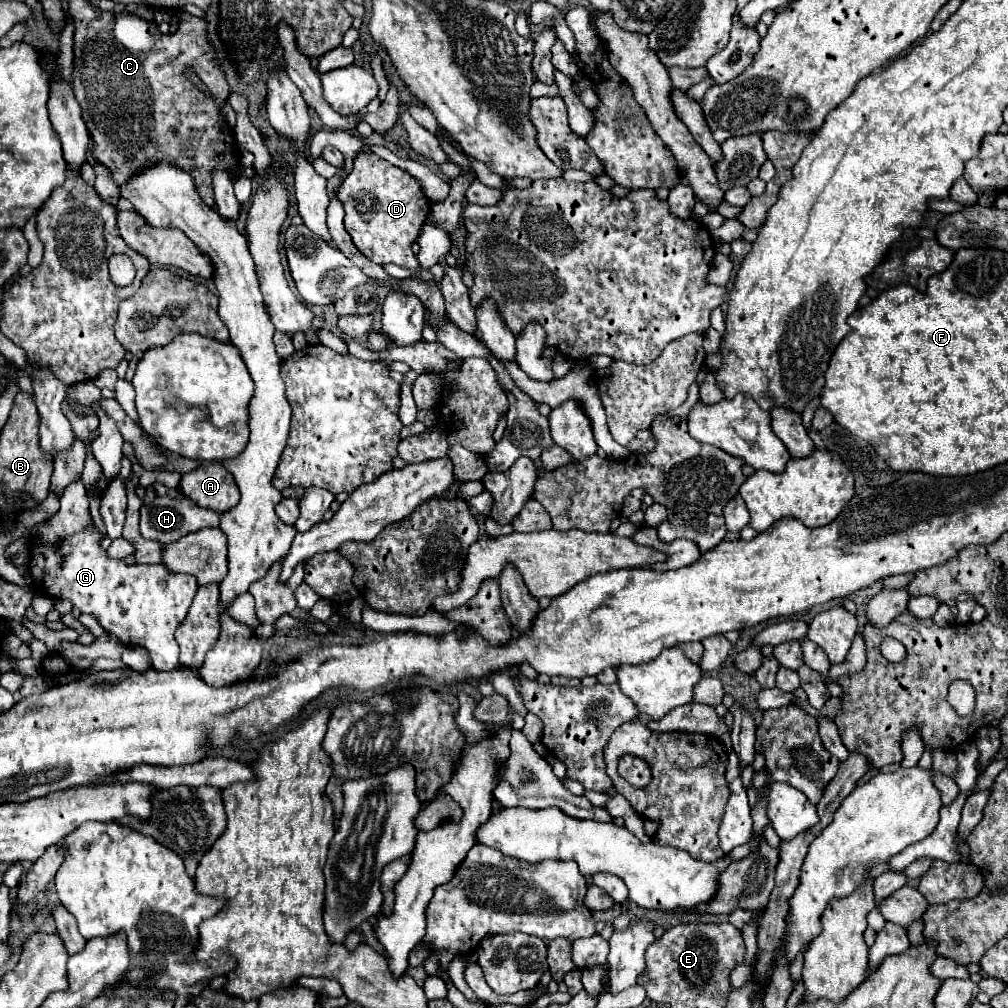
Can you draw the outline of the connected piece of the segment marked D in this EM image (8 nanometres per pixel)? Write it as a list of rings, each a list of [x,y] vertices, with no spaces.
[[[358,153],[352,173],[336,191],[342,201],[346,217],[344,227],[354,245],[374,263],[394,263],[404,269],[418,269],[420,263],[412,253],[412,243],[430,215],[430,199],[424,195],[420,183],[396,165],[380,159],[376,153]]]

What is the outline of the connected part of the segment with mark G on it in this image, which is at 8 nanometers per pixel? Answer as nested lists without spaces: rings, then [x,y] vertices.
[[[90,523],[84,531],[78,531],[74,535],[64,535],[56,545],[44,543],[42,539],[34,539],[30,543],[30,577],[32,585],[40,591],[44,591],[52,599],[66,599],[70,601],[80,613],[96,617],[96,621],[102,625],[102,629],[114,637],[118,637],[124,645],[138,645],[144,647],[150,655],[152,667],[156,671],[172,671],[180,665],[178,661],[178,643],[174,639],[176,627],[184,621],[186,611],[194,599],[194,593],[198,589],[198,583],[188,573],[172,573],[166,565],[126,565],[124,561],[110,559],[106,549],[102,549],[100,541],[106,535],[96,527],[96,523]]]

